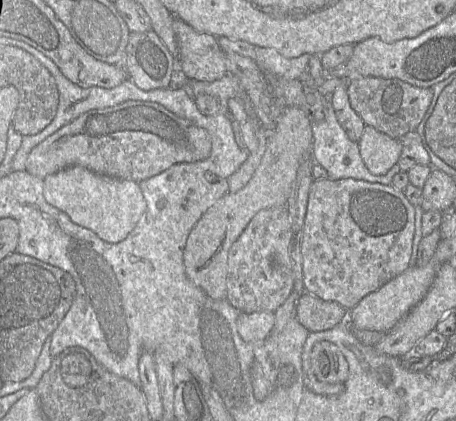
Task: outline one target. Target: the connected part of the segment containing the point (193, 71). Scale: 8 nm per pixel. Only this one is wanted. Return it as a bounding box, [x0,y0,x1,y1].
[173,17,228,82]

